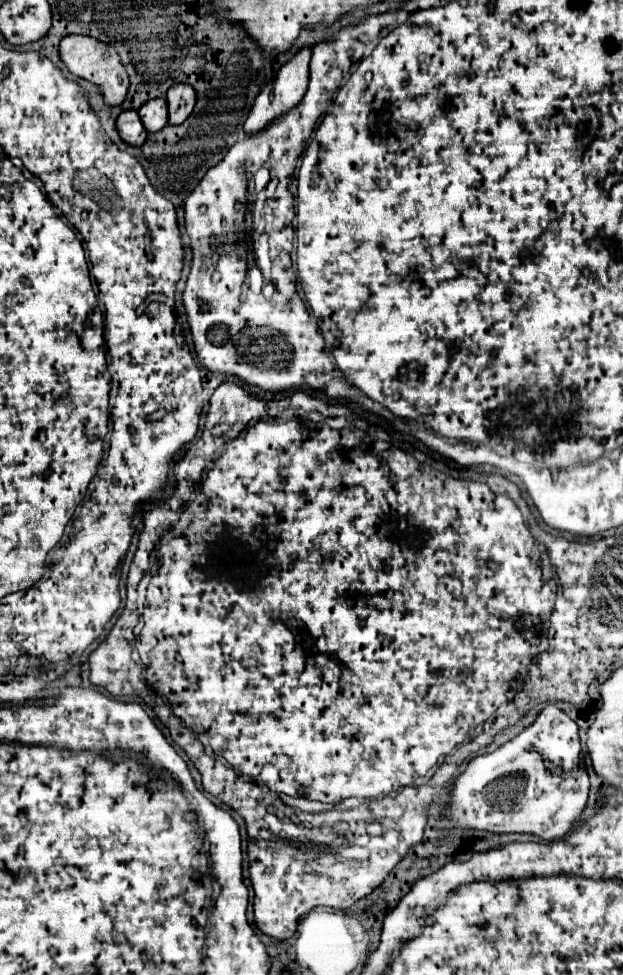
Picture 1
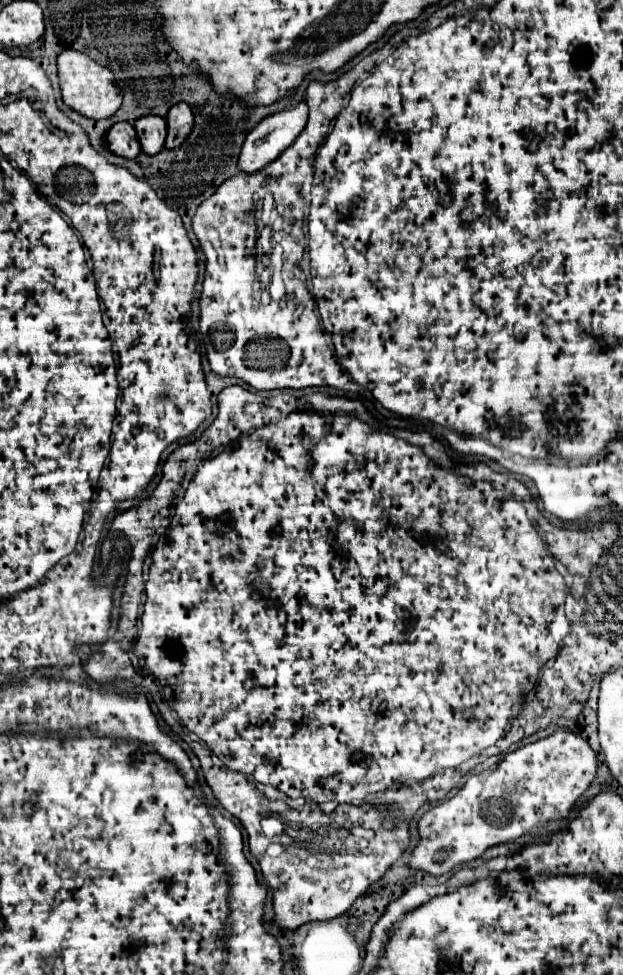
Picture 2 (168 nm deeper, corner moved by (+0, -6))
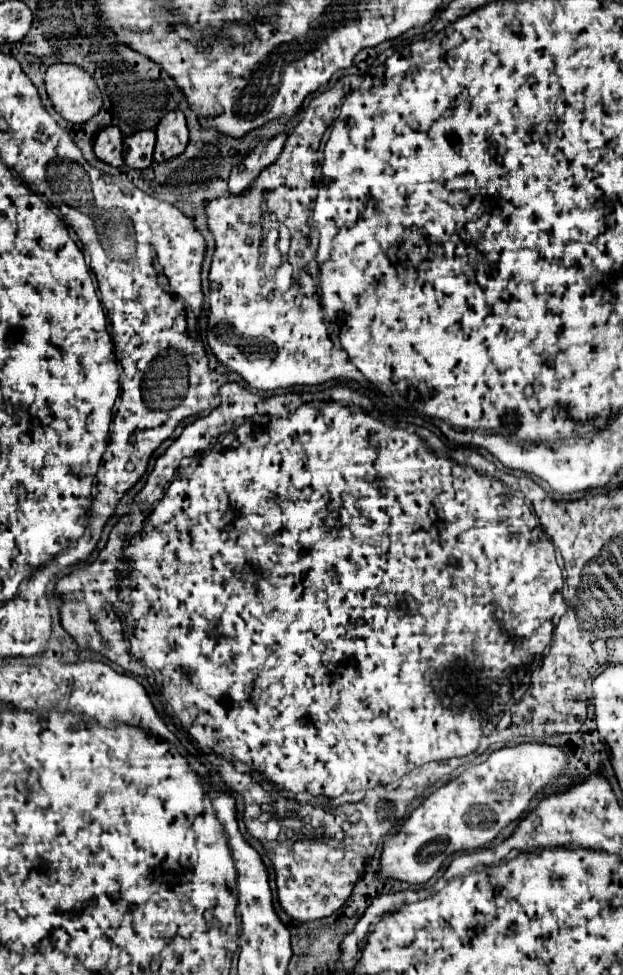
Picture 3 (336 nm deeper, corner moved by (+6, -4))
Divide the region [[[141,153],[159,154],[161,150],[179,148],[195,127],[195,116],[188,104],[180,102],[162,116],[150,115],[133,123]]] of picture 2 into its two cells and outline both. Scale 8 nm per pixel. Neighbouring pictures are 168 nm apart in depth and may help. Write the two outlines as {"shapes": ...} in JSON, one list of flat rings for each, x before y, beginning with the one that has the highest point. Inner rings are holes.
{"shapes":[[[180,102,164,114,167,122,167,135,164,149,172,150,179,148,185,138,189,138,195,127,195,116,188,104]],[[164,115,144,116,136,120,133,126,136,130,141,153,156,155,164,149,167,135,167,122]]]}

